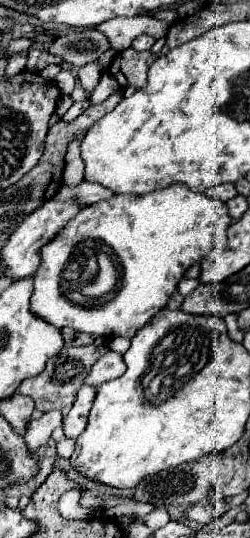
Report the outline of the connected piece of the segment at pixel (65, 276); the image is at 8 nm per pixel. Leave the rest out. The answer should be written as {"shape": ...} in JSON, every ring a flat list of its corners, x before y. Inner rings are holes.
{"shape":[[172,183,164,189,156,189,146,195,114,195,106,201,98,201,94,205,86,205,72,221,58,239,50,241,46,247,42,247,42,263,38,271,34,273,34,295,32,295,32,311,34,315,40,315,44,321,56,325,56,327,72,327,82,333,100,335,104,339,112,337,134,337,138,329,142,329,158,311,162,311,168,303,168,299,178,291,178,283,184,279,186,271,202,263,206,255,214,247,226,245,226,231,234,221,228,215,226,203,220,203,206,193,192,191,184,183],[112,249,114,259,120,269,120,281,118,289,110,295,104,295,100,299,82,297,78,285,80,273,84,271,88,263,88,255,96,255,92,251,104,251]]}

